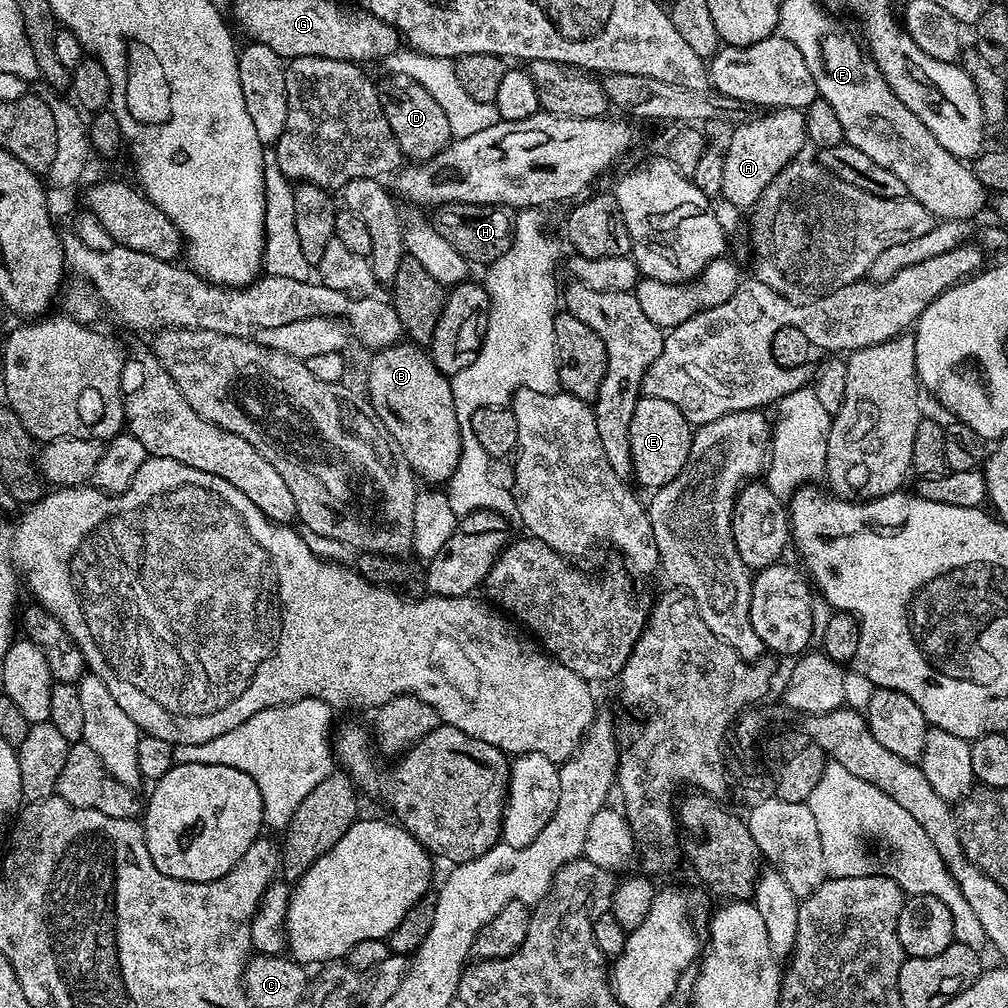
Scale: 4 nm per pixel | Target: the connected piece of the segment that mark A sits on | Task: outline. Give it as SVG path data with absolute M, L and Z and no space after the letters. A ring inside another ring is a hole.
M773 108L756 115L760 116L733 127L730 142L723 149L720 196L728 199L734 207L745 210L756 207L766 186L770 186L770 182L774 182L781 170L801 155L800 147L806 144L804 114L801 109Z

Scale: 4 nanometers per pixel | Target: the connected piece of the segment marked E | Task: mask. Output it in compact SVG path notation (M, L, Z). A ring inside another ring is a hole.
M641 395L634 408L634 418L630 418L630 458L632 459L632 476L642 487L655 490L666 486L686 466L690 458L692 433L694 425L689 422L666 398L654 398Z

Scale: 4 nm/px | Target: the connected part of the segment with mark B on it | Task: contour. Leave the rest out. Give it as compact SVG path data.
M411 342L392 344L388 348L373 351L371 356L372 361L368 364L367 401L371 411L413 473L421 481L429 480L432 483L429 485L443 485L454 474L460 457L460 419L454 406L451 379L442 370L438 370L438 366L434 366L432 357L423 347Z

